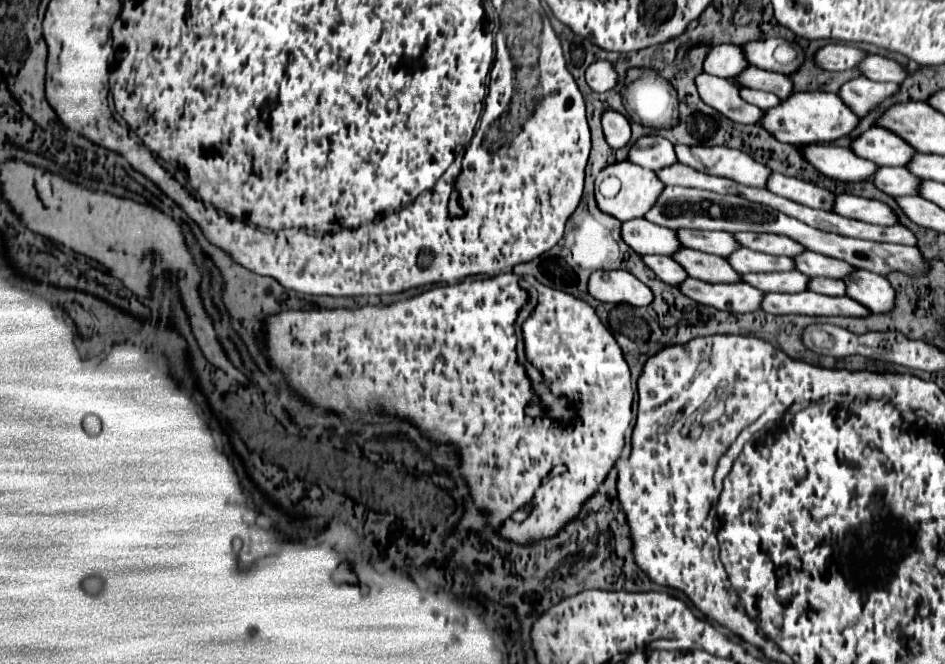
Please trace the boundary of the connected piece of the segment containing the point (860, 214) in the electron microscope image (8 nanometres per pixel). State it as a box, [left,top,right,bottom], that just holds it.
[834,192,898,226]

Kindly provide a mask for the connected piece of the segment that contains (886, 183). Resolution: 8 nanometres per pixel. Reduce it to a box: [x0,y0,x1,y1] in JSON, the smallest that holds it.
[874,168,922,198]

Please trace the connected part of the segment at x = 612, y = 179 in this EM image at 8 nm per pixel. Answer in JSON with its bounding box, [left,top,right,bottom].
[596,162,664,222]

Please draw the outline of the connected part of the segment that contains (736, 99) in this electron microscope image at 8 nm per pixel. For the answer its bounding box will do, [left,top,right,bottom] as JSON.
[696,72,764,124]

